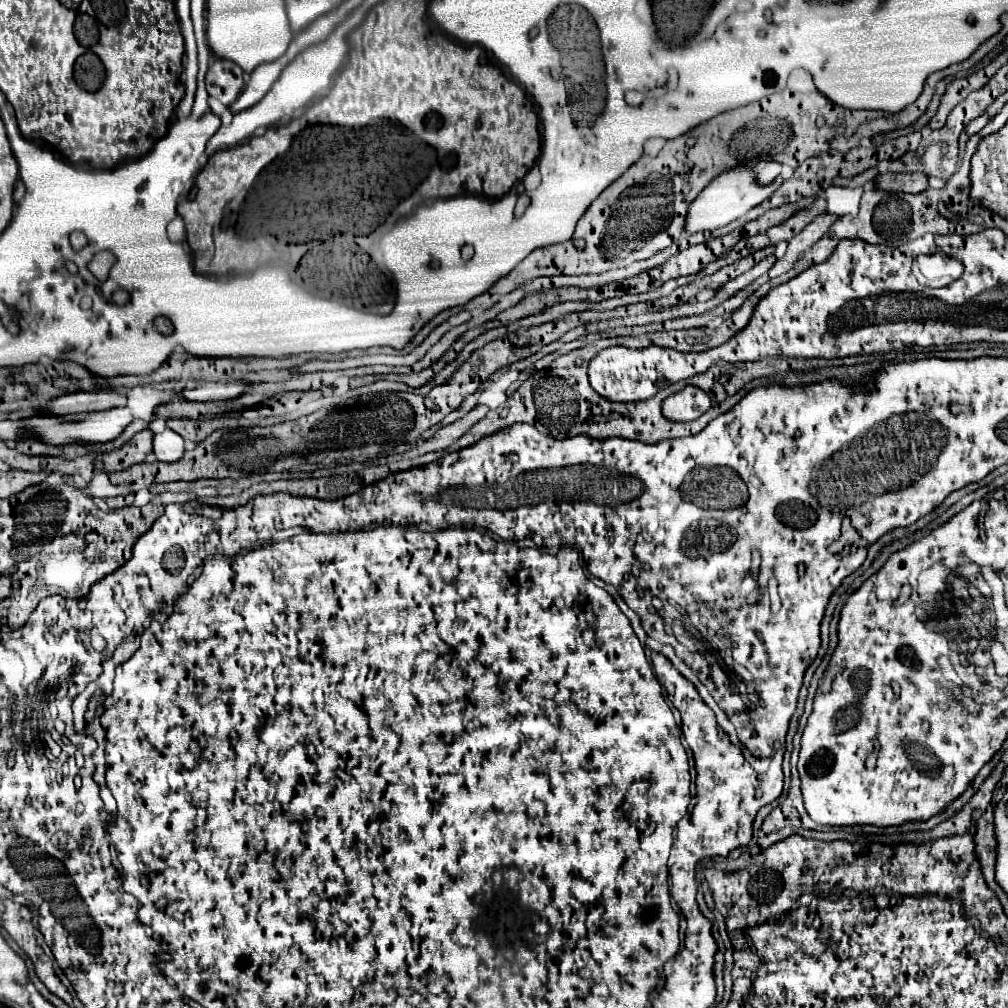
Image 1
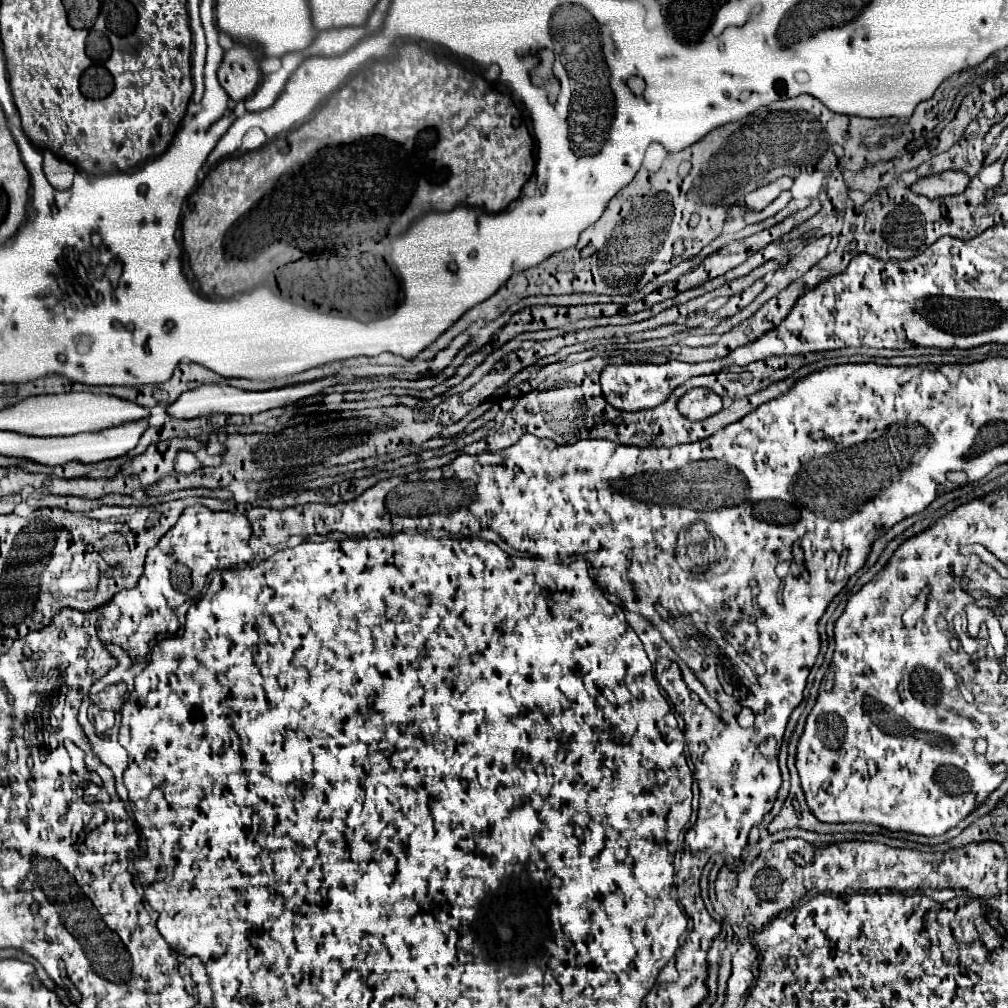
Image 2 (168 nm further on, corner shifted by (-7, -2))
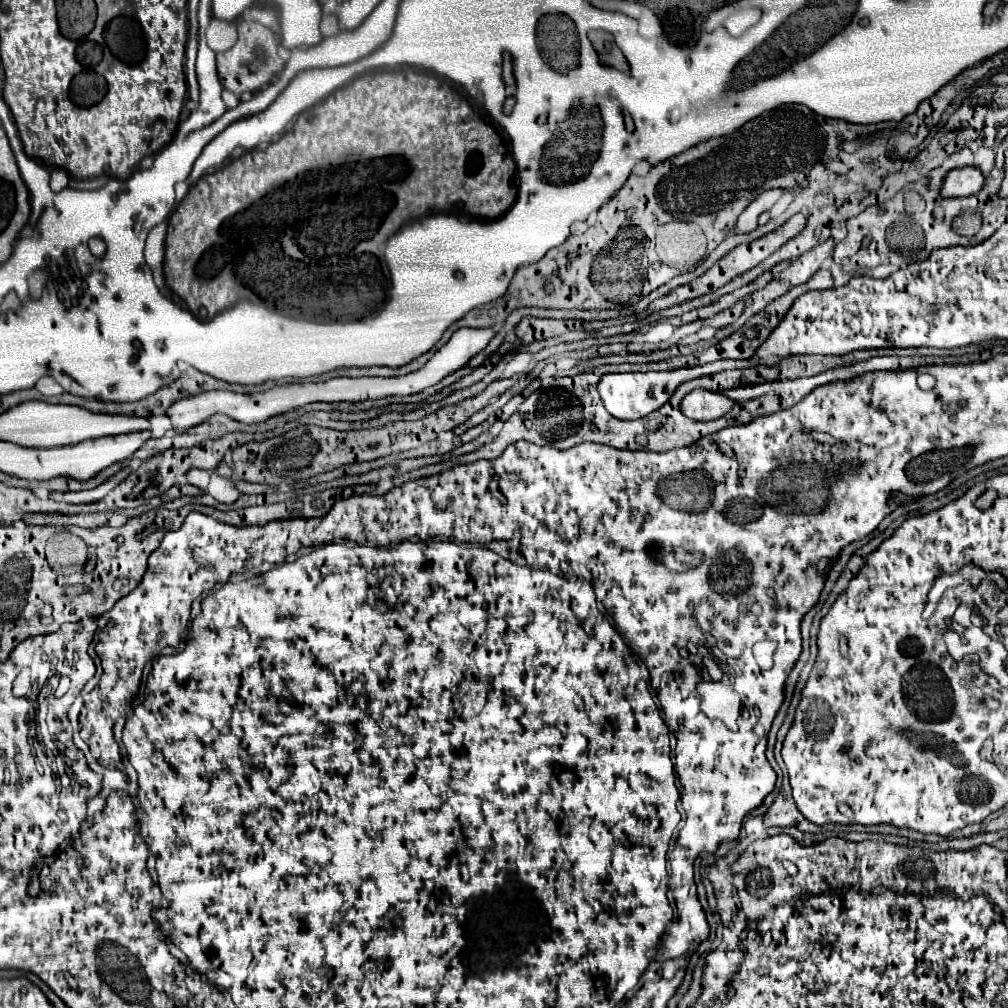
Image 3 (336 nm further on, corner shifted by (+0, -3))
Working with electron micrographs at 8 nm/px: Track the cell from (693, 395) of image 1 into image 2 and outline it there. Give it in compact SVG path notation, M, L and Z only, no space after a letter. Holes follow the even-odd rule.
M705 387L689 389L677 403L677 409L689 421L701 421L721 411L721 397Z

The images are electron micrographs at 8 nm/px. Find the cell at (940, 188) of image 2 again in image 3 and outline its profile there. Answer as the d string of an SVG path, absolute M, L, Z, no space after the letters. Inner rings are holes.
M964 166L964 168L956 168L950 170L940 194L944 198L952 198L952 196L972 196L976 192L980 192L984 184L984 174L980 168L974 166Z

